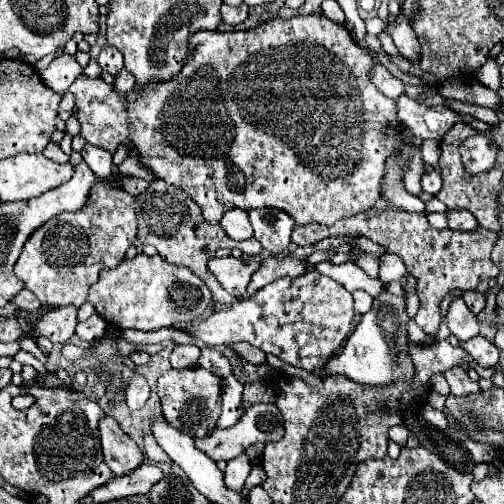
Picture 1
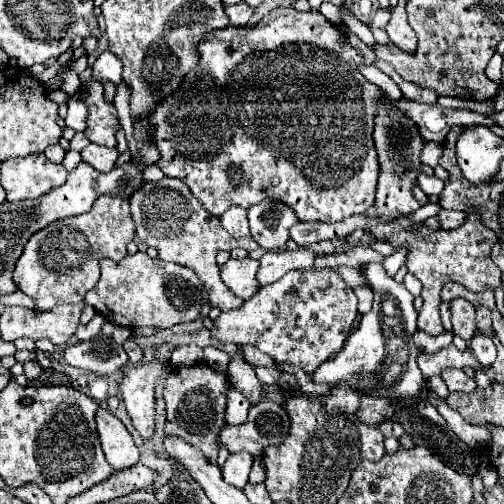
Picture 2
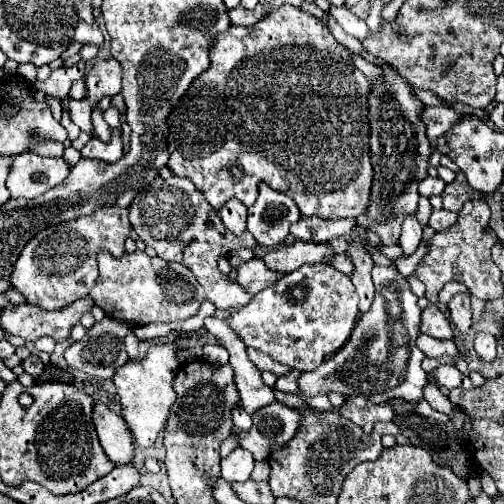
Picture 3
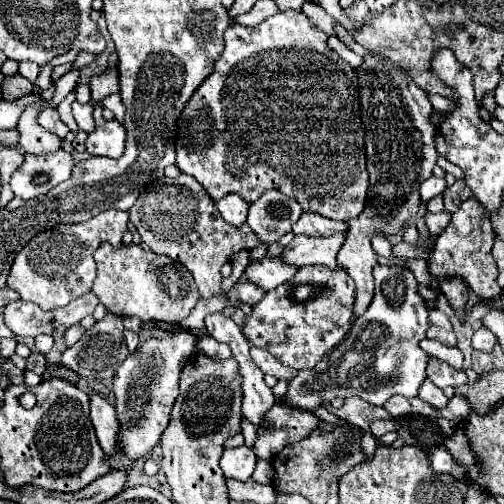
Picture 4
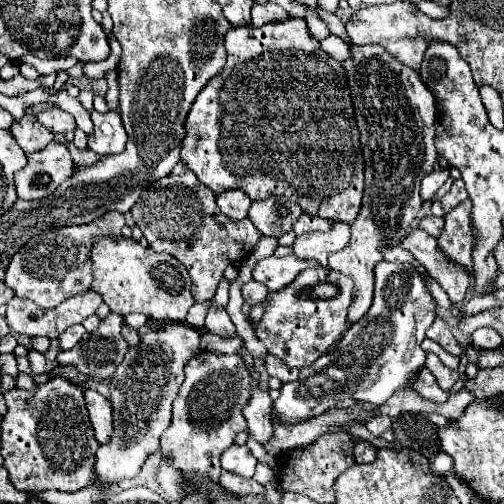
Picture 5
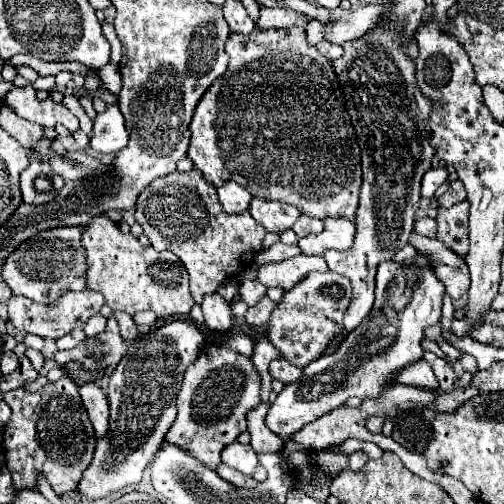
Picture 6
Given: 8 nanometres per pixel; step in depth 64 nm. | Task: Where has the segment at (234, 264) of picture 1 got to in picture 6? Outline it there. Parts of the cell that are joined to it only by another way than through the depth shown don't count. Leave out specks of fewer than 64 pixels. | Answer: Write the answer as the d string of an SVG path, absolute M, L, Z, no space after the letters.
M298 254L294 258L282 260L282 262L268 262L264 266L258 268L258 282L262 282L266 288L274 286L274 288L282 288L282 290L290 290L292 286L296 286L308 272L312 270L320 270L326 272L328 264L324 258L320 256L306 256L306 254Z

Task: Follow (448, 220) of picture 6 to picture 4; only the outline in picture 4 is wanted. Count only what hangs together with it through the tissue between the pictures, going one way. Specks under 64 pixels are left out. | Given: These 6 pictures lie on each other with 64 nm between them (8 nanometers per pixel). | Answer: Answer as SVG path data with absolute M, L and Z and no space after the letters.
M476 198L464 200L462 206L458 208L458 212L452 216L452 222L446 226L446 230L436 236L432 254L426 260L428 262L428 272L434 278L430 282L430 290L440 288L444 278L462 278L466 282L466 286L476 296L480 296L484 300L500 298L502 288L496 282L498 268L496 268L496 262L490 254L490 248L496 240L492 230L494 228L488 220L484 220L484 208L480 208L480 204L476 204Z

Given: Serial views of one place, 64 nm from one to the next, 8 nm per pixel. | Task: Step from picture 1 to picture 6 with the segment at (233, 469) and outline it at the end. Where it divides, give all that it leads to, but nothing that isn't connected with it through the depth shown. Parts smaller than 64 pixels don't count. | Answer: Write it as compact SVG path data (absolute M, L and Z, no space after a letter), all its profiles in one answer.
M232 442L230 446L224 448L222 452L222 462L228 464L230 468L252 476L258 460L256 460L256 452L252 452L250 444L240 444L240 442Z

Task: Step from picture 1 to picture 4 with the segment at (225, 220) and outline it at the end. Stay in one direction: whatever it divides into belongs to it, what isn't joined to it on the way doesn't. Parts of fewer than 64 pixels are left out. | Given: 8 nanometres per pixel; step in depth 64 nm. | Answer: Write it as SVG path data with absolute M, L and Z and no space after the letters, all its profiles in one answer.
M230 194L230 196L226 196L226 198L222 198L222 200L216 202L222 218L228 224L232 224L232 226L242 226L246 222L249 205L246 200L240 198L240 196L236 196L236 194Z

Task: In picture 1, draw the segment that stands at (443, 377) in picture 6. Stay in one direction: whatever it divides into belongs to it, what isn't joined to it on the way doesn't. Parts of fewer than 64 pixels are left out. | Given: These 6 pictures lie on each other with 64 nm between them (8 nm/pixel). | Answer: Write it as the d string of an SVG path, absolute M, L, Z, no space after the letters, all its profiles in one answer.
M450 368L444 376L446 376L446 380L450 384L450 392L454 396L468 396L468 394L474 394L480 390L478 382L470 380L470 376L462 368Z

